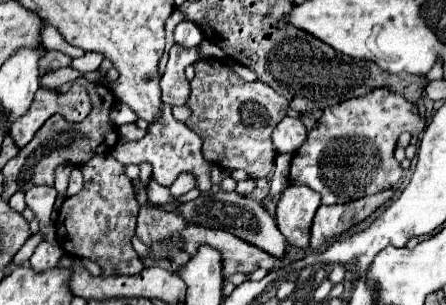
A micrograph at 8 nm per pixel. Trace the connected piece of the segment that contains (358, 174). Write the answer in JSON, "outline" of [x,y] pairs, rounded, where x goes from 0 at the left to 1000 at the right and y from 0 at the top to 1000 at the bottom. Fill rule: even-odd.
{"outline":[[[843,289],[812,321],[789,321],[758,348],[740,348],[722,367],[717,393],[691,433],[686,466],[664,492],[650,551],[650,597],[686,603],[713,636],[722,636],[722,669],[771,669],[816,643],[848,636],[865,616],[879,616],[901,584],[901,551],[883,518],[892,446],[901,433],[937,439],[951,426],[951,413],[955,400],[937,374],[933,341],[915,334],[892,302],[874,302],[870,289]]]}

